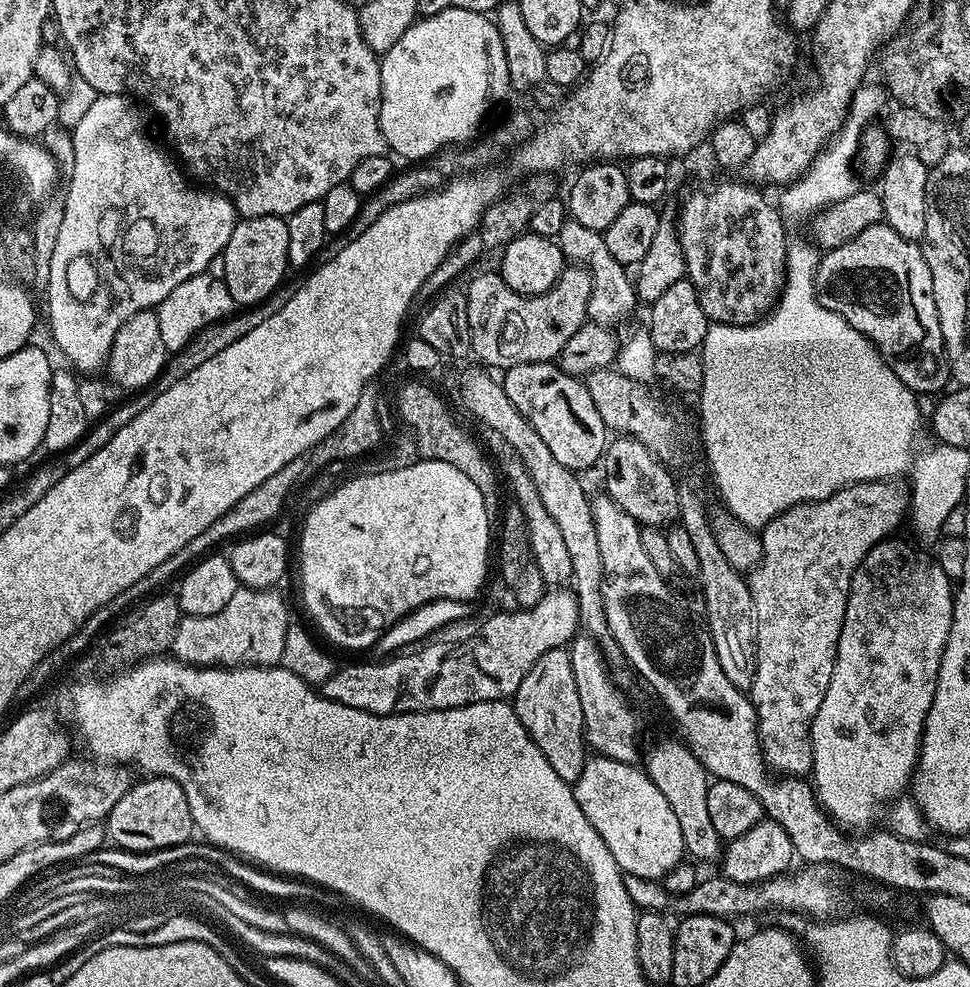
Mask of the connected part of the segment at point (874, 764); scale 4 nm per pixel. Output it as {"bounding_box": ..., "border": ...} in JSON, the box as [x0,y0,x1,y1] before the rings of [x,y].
{"bounding_box":[811,542,954,821],"border":[[[881,542],[866,554],[862,567],[856,571],[850,586],[850,595],[846,602],[846,614],[842,622],[842,634],[838,638],[838,650],[834,662],[834,674],[830,674],[830,686],[826,690],[826,698],[822,698],[822,706],[818,706],[818,714],[814,714],[812,723],[812,771],[811,783],[821,808],[833,821],[840,820],[876,820],[885,815],[886,809],[897,797],[905,795],[912,783],[916,770],[916,762],[920,759],[920,735],[924,733],[926,714],[930,714],[930,706],[934,702],[934,690],[938,682],[938,670],[942,662],[942,654],[946,650],[946,638],[950,638],[952,625],[952,602],[954,599],[954,582],[942,570],[942,566],[931,555],[919,556],[912,548],[904,544]]]}

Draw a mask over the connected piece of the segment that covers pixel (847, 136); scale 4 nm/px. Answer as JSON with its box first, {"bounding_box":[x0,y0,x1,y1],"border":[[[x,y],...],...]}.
{"bounding_box":[778,83,886,221],"border":[[[877,83],[878,85],[870,84],[861,86],[854,94],[852,105],[848,107],[848,114],[845,116],[843,124],[816,153],[816,157],[808,165],[808,169],[781,191],[784,193],[780,196],[778,208],[789,221],[791,221],[790,219],[796,220],[799,216],[815,217],[816,213],[821,212],[826,206],[830,206],[834,202],[842,202],[858,190],[858,184],[856,184],[858,172],[854,167],[854,161],[860,150],[860,136],[865,128],[869,127],[871,120],[868,119],[871,118],[876,103],[886,96],[885,89],[879,83]]]}

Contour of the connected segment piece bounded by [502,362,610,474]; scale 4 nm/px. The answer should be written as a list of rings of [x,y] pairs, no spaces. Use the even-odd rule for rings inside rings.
[[[526,362],[507,369],[502,383],[506,398],[510,398],[526,422],[538,430],[550,454],[554,454],[562,466],[584,474],[587,468],[595,464],[597,467],[603,461],[604,449],[610,443],[610,429],[602,422],[602,414],[598,414],[598,406],[594,406],[594,398],[590,398],[590,390],[583,379],[566,374],[556,362]]]

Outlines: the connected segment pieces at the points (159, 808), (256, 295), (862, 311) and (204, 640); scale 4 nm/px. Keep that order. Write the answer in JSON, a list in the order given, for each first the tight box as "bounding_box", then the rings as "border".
[{"bounding_box":[106,776,194,853],"border":[[[148,776],[141,784],[140,781],[133,783],[126,794],[118,798],[114,810],[110,810],[106,836],[117,849],[135,853],[152,853],[191,841],[194,825],[182,786],[165,776]]]},{"bounding_box":[223,216,289,306],"border":[[[282,216],[241,219],[230,234],[223,254],[226,258],[226,272],[223,278],[236,306],[263,304],[268,295],[281,287],[284,271],[289,271],[288,221]]]},{"bounding_box":[816,222,950,394],"border":[[[883,222],[870,226],[870,230],[862,230],[862,234],[858,234],[858,238],[850,238],[846,246],[827,249],[821,255],[816,271],[816,296],[826,310],[834,310],[846,318],[854,330],[876,345],[894,374],[902,378],[911,392],[940,394],[949,387],[950,369],[938,310],[934,306],[934,282],[930,278],[930,266],[926,266],[924,249],[919,243],[902,238],[902,234],[894,234],[891,226]]]},{"bounding_box":[170,587,290,668],"border":[[[237,587],[234,598],[226,602],[223,610],[209,616],[181,615],[178,622],[178,634],[174,634],[170,652],[183,664],[194,664],[197,668],[239,668],[255,666],[258,668],[274,668],[280,664],[282,650],[285,649],[286,632],[290,625],[288,604],[279,596],[279,591],[267,588]]]}]

